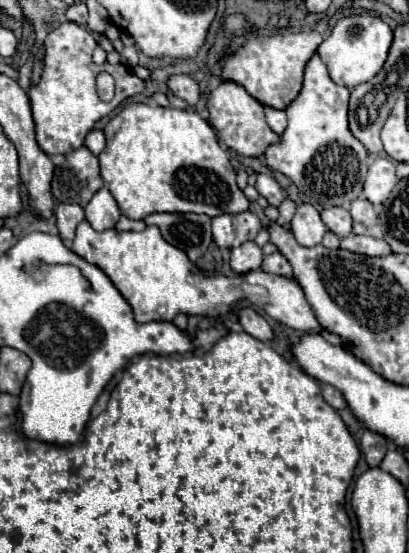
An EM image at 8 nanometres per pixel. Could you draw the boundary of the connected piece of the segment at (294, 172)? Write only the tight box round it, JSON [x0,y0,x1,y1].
[266,54,368,208]

